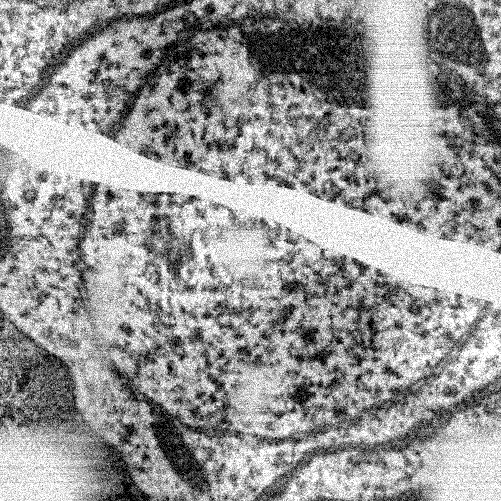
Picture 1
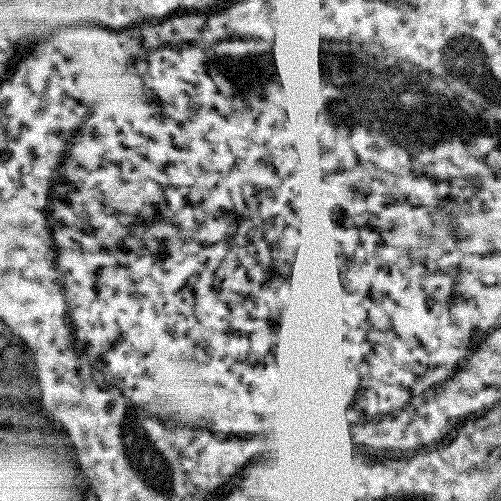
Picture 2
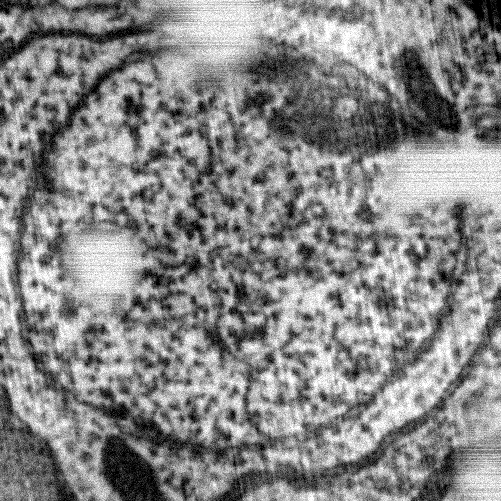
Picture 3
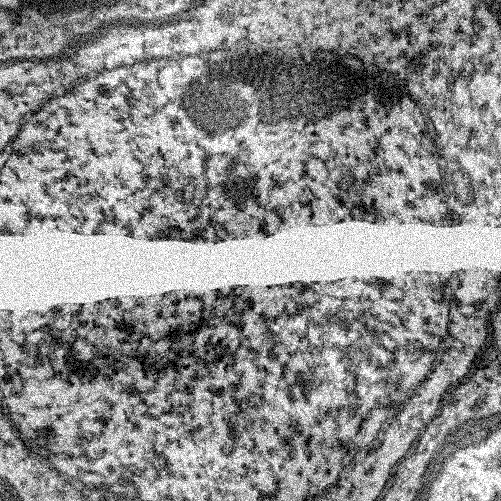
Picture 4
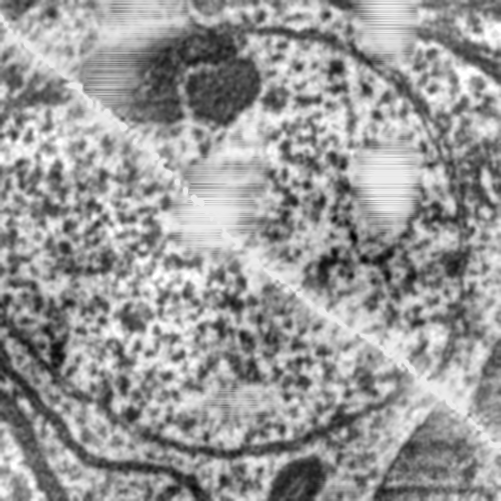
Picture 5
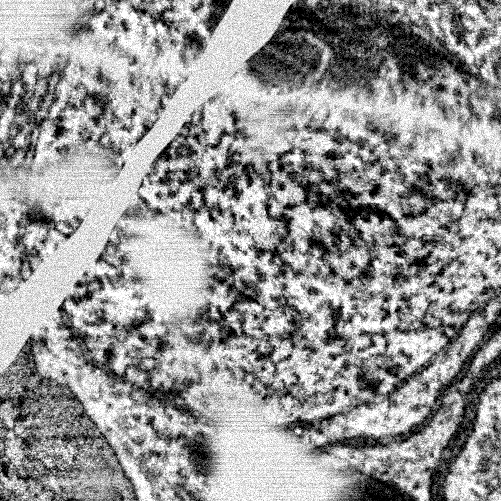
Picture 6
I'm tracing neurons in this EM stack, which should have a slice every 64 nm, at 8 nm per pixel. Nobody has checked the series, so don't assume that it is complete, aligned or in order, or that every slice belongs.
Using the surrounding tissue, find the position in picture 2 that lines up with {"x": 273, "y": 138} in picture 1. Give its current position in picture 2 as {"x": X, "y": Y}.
{"x": 259, "y": 159}

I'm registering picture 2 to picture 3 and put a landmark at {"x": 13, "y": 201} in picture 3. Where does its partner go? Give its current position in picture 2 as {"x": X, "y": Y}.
{"x": 31, "y": 190}

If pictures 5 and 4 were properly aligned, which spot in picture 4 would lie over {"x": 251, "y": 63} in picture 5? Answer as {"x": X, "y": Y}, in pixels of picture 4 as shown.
{"x": 186, "y": 86}

